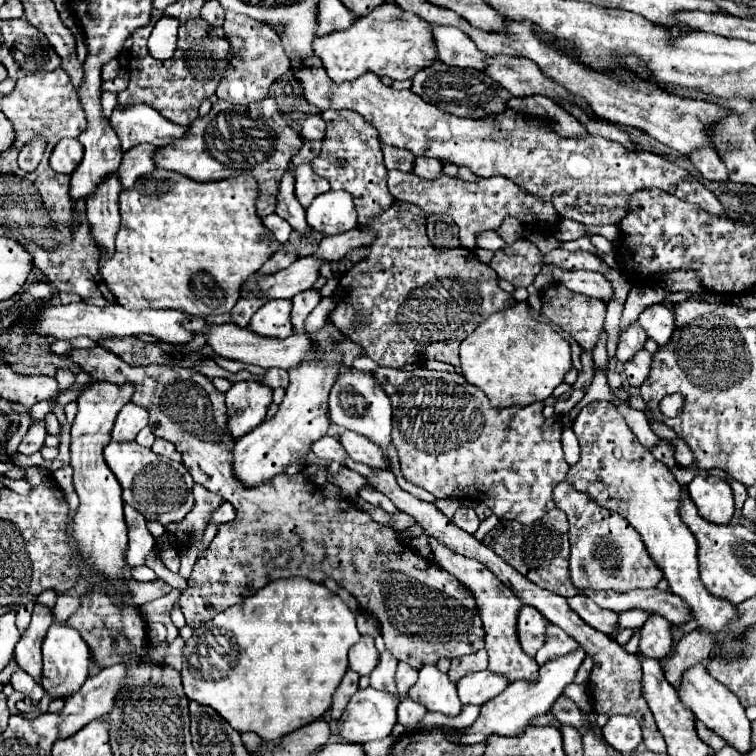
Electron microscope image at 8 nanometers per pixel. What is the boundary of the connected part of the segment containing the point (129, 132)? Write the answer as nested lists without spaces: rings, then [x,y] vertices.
[[[134,105],[132,109],[114,109],[110,125],[116,131],[122,151],[132,149],[140,143],[166,147],[188,133],[188,125],[176,125],[156,113],[148,105]]]

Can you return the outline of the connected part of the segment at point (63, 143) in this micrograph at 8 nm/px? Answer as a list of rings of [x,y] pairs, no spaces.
[[[60,139],[58,145],[52,151],[52,167],[60,173],[72,173],[76,165],[82,161],[84,147],[80,145],[78,139]]]

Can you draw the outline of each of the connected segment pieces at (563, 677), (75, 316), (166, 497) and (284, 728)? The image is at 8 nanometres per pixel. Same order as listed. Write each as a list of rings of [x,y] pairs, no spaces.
[[[578,645],[578,649],[566,653],[566,655],[560,655],[556,659],[550,659],[546,661],[542,667],[540,667],[540,675],[538,675],[538,681],[536,683],[528,683],[528,681],[514,681],[508,685],[508,689],[504,693],[500,693],[498,697],[494,697],[492,701],[484,703],[482,705],[482,713],[480,717],[464,729],[464,735],[456,741],[464,741],[464,743],[480,743],[484,741],[488,735],[496,733],[496,735],[520,735],[524,733],[524,729],[530,725],[532,719],[540,717],[540,715],[546,715],[550,713],[552,705],[556,703],[556,699],[562,695],[562,689],[574,681],[576,677],[576,671],[578,667],[582,665],[586,657],[586,651],[582,645]]]
[[[72,303],[72,305],[58,305],[58,307],[44,307],[42,315],[36,319],[36,331],[44,333],[48,337],[56,339],[76,339],[76,337],[90,337],[94,341],[100,339],[124,339],[124,337],[140,337],[150,335],[158,341],[172,343],[172,345],[186,345],[190,343],[196,333],[188,331],[184,327],[184,321],[192,315],[178,311],[178,309],[140,309],[130,311],[122,305],[108,305],[108,307],[94,307],[84,303]]]
[[[114,439],[104,447],[104,459],[124,489],[124,503],[140,511],[148,521],[168,525],[184,519],[184,515],[192,509],[194,481],[182,463],[176,463],[174,467],[172,463],[168,463],[168,457],[156,455],[152,449],[142,447],[136,441]]]
[[[290,577],[290,579],[276,579],[270,581],[268,585],[264,585],[264,589],[258,589],[252,597],[246,597],[240,605],[228,607],[224,613],[218,613],[212,621],[208,621],[208,625],[204,625],[204,629],[196,629],[194,635],[186,641],[184,647],[184,669],[182,669],[182,685],[184,685],[184,693],[188,695],[188,699],[198,701],[202,705],[210,705],[214,707],[234,729],[238,729],[238,733],[246,733],[246,731],[254,731],[258,733],[262,739],[266,741],[278,741],[280,737],[316,721],[322,717],[322,713],[330,707],[332,703],[332,693],[336,691],[338,683],[342,681],[346,669],[348,669],[348,659],[346,653],[348,649],[360,641],[360,631],[356,627],[356,615],[354,611],[336,595],[332,593],[326,585],[322,583],[314,583],[310,579],[304,577]]]

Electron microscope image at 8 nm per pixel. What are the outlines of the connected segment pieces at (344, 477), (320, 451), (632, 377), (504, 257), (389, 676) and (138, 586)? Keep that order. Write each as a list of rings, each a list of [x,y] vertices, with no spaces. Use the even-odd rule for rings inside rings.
[[[342,467],[338,477],[334,477],[334,479],[328,475],[328,481],[334,481],[342,489],[344,497],[358,497],[358,491],[362,487],[368,487],[368,479],[366,477],[362,477],[360,473],[352,471],[352,469],[346,469],[346,467]]]
[[[326,435],[324,439],[318,439],[314,445],[312,445],[312,451],[320,457],[320,459],[326,459],[326,461],[338,461],[340,465],[344,465],[346,461],[346,451],[344,447],[330,435]]]
[[[642,349],[640,353],[636,353],[636,357],[632,361],[626,363],[626,377],[632,387],[640,387],[646,381],[650,367],[652,367],[652,359],[654,359],[652,353]]]
[[[520,239],[512,245],[506,245],[490,261],[490,267],[498,273],[500,279],[512,283],[514,287],[528,287],[542,269],[542,259],[536,245],[526,239]]]
[[[384,651],[380,655],[378,665],[370,673],[370,687],[382,689],[382,691],[388,691],[388,693],[396,693],[396,683],[394,683],[396,665],[398,665],[396,657],[392,657],[388,651]]]
[[[130,581],[128,583],[128,591],[132,593],[134,605],[144,605],[156,597],[162,597],[166,593],[170,593],[170,585],[166,585],[164,581],[154,581],[154,583],[138,583],[138,581]]]

